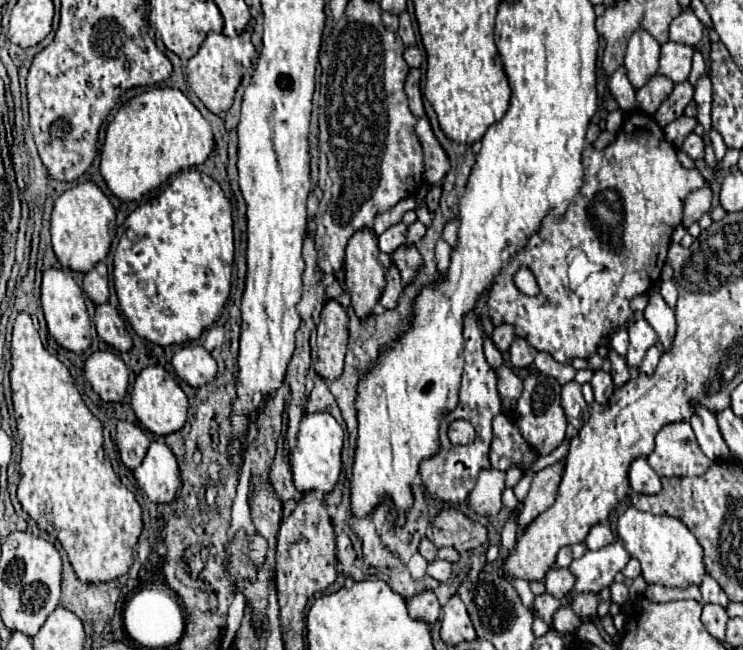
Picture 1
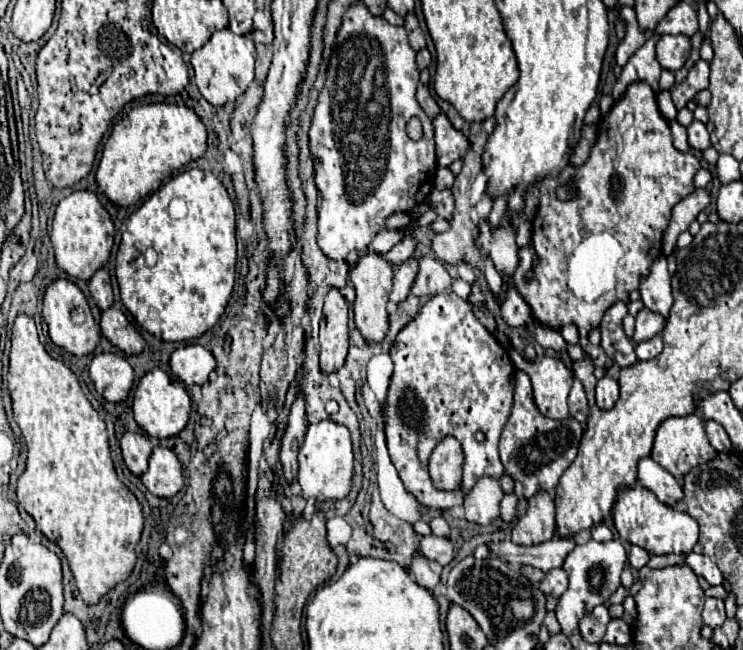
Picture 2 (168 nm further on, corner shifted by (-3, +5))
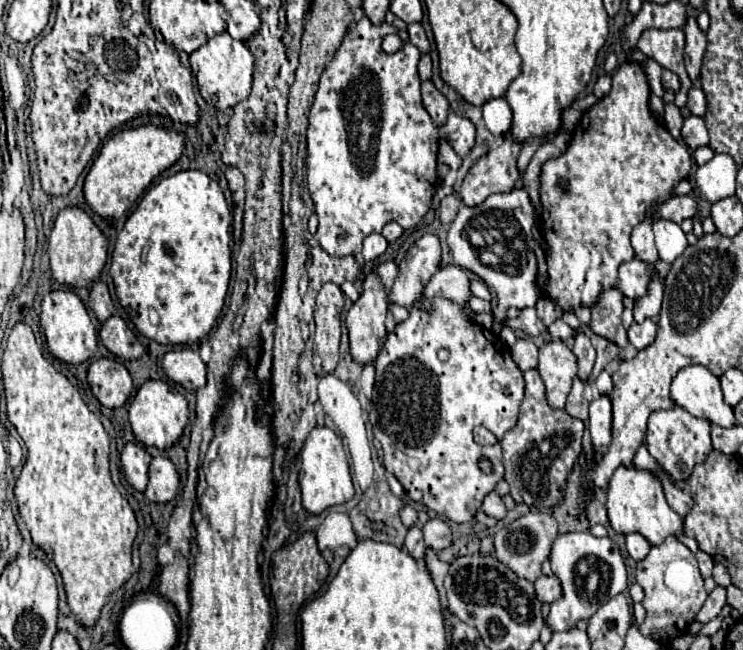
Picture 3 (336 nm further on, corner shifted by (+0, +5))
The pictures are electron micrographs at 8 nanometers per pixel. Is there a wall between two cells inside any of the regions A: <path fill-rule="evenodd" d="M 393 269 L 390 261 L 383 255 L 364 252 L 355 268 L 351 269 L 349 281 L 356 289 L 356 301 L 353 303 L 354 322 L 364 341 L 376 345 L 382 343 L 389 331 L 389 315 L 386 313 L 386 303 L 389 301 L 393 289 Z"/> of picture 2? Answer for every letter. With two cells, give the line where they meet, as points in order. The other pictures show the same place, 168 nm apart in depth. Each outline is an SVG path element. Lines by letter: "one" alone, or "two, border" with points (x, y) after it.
A: one

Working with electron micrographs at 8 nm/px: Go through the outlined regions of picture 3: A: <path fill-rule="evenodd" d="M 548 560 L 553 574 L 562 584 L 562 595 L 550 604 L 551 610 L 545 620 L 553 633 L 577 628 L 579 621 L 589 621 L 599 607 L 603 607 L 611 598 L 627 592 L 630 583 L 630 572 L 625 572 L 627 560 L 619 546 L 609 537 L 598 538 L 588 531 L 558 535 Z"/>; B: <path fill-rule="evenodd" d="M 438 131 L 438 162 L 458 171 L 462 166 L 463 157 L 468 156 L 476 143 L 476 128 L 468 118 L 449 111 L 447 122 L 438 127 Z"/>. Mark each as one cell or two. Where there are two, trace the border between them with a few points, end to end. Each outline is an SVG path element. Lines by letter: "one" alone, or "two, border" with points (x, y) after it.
A: one
B: two, border (440, 141), (446, 141), (461, 159)

